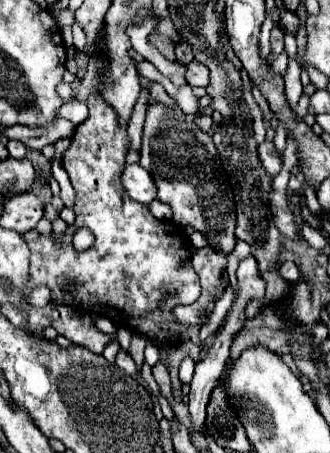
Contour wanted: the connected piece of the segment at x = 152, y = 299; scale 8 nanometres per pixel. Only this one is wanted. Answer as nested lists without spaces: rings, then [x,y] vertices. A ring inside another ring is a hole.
[[[89,96],[89,118],[75,128],[75,134],[71,138],[71,146],[63,154],[63,168],[69,174],[69,180],[75,188],[75,214],[77,220],[73,226],[67,228],[65,236],[61,240],[71,240],[75,230],[89,228],[95,234],[95,242],[91,248],[77,252],[75,248],[67,248],[71,244],[63,242],[59,248],[59,242],[55,236],[41,236],[35,230],[29,230],[23,234],[25,242],[31,248],[31,280],[29,286],[35,288],[39,284],[47,284],[51,288],[53,302],[69,304],[73,308],[93,312],[99,316],[109,318],[117,326],[125,326],[133,332],[139,332],[153,340],[171,341],[176,345],[176,350],[169,355],[169,374],[172,385],[172,393],[176,401],[182,399],[181,383],[178,378],[178,368],[183,358],[197,358],[203,342],[199,340],[199,330],[183,328],[173,320],[173,304],[191,304],[199,296],[199,276],[189,266],[189,244],[185,248],[185,232],[171,220],[157,220],[151,216],[149,208],[143,204],[133,202],[119,184],[121,170],[125,166],[125,154],[129,146],[127,132],[121,130],[117,124],[117,114],[113,108],[105,104],[101,96]]]

